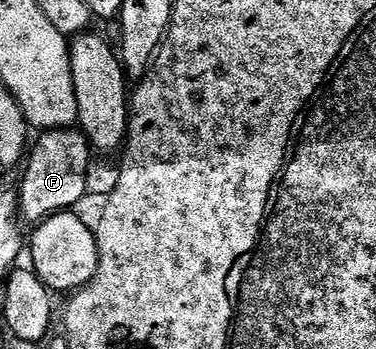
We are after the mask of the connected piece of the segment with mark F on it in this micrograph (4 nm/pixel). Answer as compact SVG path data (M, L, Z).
M56 129L54 132L42 133L40 137L28 155L18 193L20 219L24 223L31 223L31 226L38 225L59 212L70 211L76 207L75 204L84 200L87 196L86 178L92 159L90 156L93 156L87 137L77 130Z

